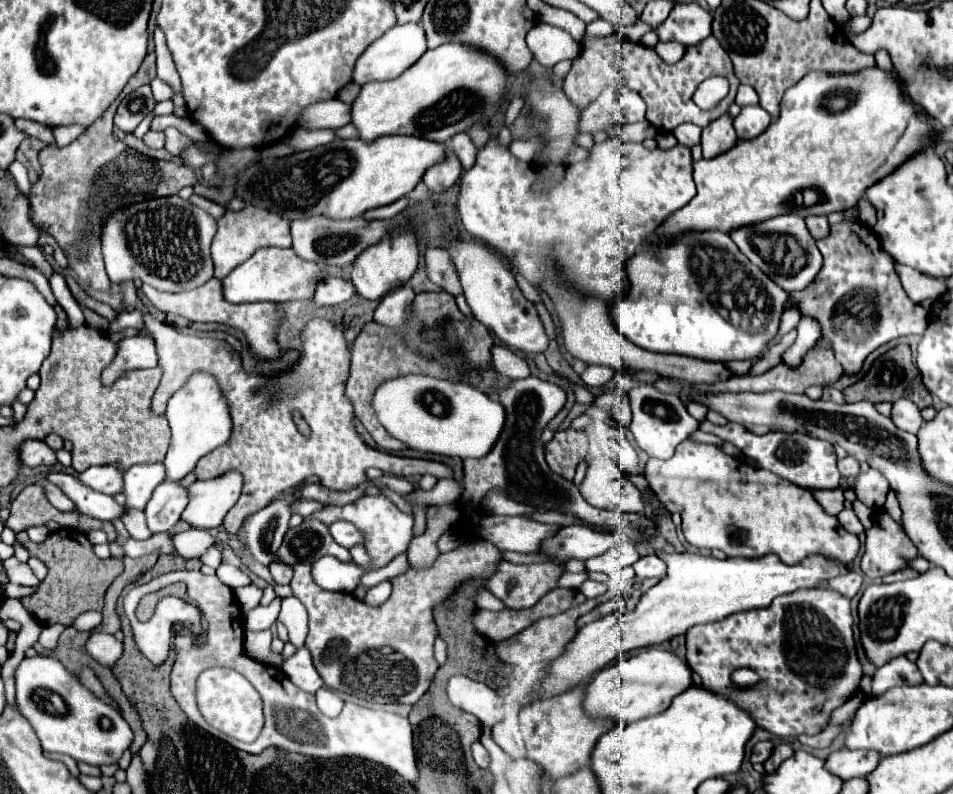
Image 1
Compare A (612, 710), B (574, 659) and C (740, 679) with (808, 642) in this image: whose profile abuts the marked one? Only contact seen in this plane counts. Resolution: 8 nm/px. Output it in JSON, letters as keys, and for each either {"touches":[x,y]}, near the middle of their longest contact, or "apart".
{"A":{"touches":[688,664]},"B":{"touches":[756,608]},"C":{"touches":[752,685]}}

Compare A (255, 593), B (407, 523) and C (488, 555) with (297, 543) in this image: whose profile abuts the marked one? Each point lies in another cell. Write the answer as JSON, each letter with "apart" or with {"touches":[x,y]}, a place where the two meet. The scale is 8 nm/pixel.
{"A":"apart","B":{"touches":[319,521]},"C":{"touches":[303,563]}}

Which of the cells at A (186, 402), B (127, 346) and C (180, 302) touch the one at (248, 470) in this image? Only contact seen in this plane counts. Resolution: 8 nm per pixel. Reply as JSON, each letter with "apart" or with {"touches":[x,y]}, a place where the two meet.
{"A":{"touches":[227,403]},"B":{"touches":[155,347]},"C":{"touches":[143,297]}}

